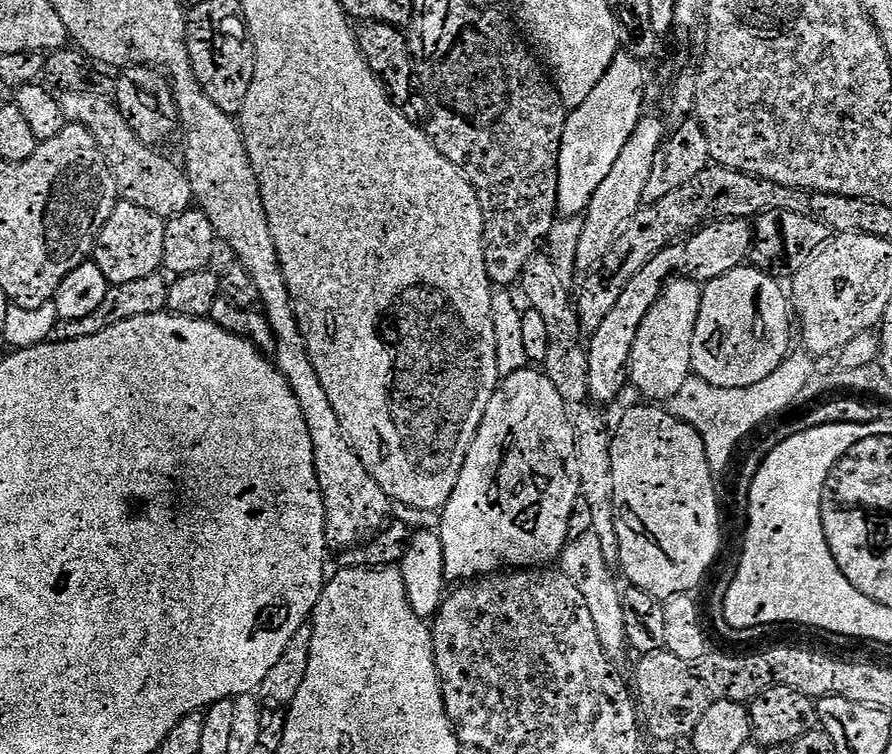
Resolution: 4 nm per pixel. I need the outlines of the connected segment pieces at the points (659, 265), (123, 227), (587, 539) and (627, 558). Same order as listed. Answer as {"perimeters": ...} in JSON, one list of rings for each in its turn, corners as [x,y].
{"perimeters":[[[[747,219],[709,221],[697,229],[685,240],[674,242],[663,248],[634,274],[630,282],[622,290],[617,304],[606,314],[605,321],[598,330],[589,337],[588,350],[588,394],[597,405],[605,406],[611,400],[616,400],[629,383],[629,355],[632,352],[637,330],[644,321],[646,314],[656,304],[657,298],[663,292],[664,285],[671,278],[685,278],[697,284],[705,284],[717,280],[722,274],[729,273],[734,268],[741,267],[749,257],[752,249],[751,223]]],[[[127,202],[117,203],[110,218],[106,218],[106,226],[102,226],[91,254],[98,270],[106,274],[109,285],[138,282],[138,278],[146,278],[163,269],[164,225],[165,221],[161,217],[142,210],[142,206],[134,206]]],[[[585,531],[585,536],[569,539],[564,545],[564,550],[560,554],[558,561],[559,571],[566,574],[566,578],[570,578],[570,582],[574,582],[574,586],[578,586],[582,598],[586,602],[586,606],[590,610],[590,618],[594,618],[594,630],[598,630],[598,642],[602,642],[602,650],[613,658],[619,658],[628,648],[628,639],[626,638],[626,630],[622,622],[622,592],[618,587],[616,589],[616,580],[612,577],[610,562],[602,554],[602,546],[598,543],[598,538],[591,532]]],[[[644,402],[641,408],[630,409],[621,418],[620,425],[614,428],[612,438],[612,513],[618,538],[618,554],[620,555],[618,567],[624,571],[624,576],[628,579],[627,583],[631,587],[646,590],[657,600],[663,602],[674,594],[691,593],[692,588],[698,587],[703,582],[708,567],[715,562],[716,555],[720,552],[720,504],[716,501],[716,484],[712,480],[715,480],[714,473],[708,468],[706,448],[702,446],[702,438],[698,434],[698,430],[694,430],[663,407],[653,406],[648,402]]]]}

